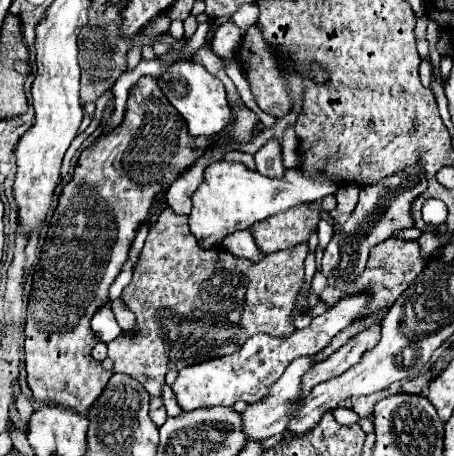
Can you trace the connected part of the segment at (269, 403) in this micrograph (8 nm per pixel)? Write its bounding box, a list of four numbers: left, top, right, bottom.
[240,356,314,440]

